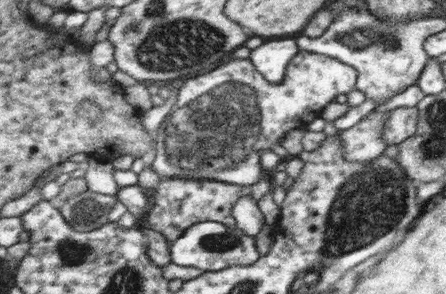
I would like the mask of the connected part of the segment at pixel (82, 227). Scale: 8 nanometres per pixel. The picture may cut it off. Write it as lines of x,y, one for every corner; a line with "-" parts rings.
79,194
64,202
60,210
77,231
93,231
109,224
109,215
117,205
117,195

